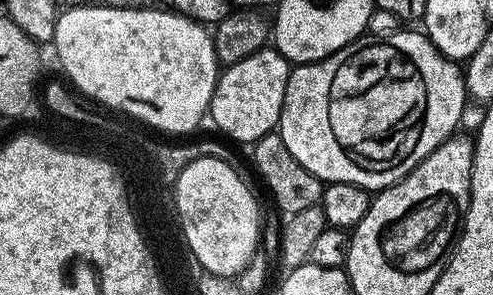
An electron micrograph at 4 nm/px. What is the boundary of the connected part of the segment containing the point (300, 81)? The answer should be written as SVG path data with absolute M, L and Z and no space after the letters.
M399 31L381 39L363 35L323 61L291 68L276 132L284 139L284 147L292 151L292 159L322 182L352 183L381 191L404 179L436 147L455 136L466 101L466 79L459 62L445 57L425 32Z

